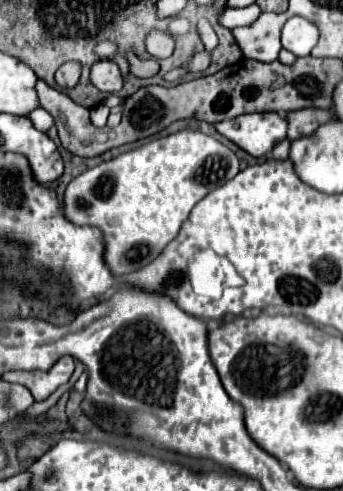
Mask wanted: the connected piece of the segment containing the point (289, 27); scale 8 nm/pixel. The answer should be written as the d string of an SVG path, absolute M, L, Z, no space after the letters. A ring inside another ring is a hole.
M291 17L285 21L281 29L281 43L287 51L291 51L297 57L305 57L311 53L319 39L317 27L303 19L303 17Z

